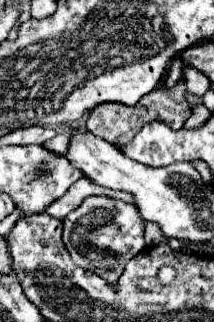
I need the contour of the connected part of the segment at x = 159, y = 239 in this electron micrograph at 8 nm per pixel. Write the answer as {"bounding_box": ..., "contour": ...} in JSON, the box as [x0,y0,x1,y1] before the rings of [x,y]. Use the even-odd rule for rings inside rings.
{"bounding_box":[145,223,165,245],"contour":[[[145,223],[145,243],[147,245],[165,243],[165,235],[161,233],[161,229],[155,223]]]}

